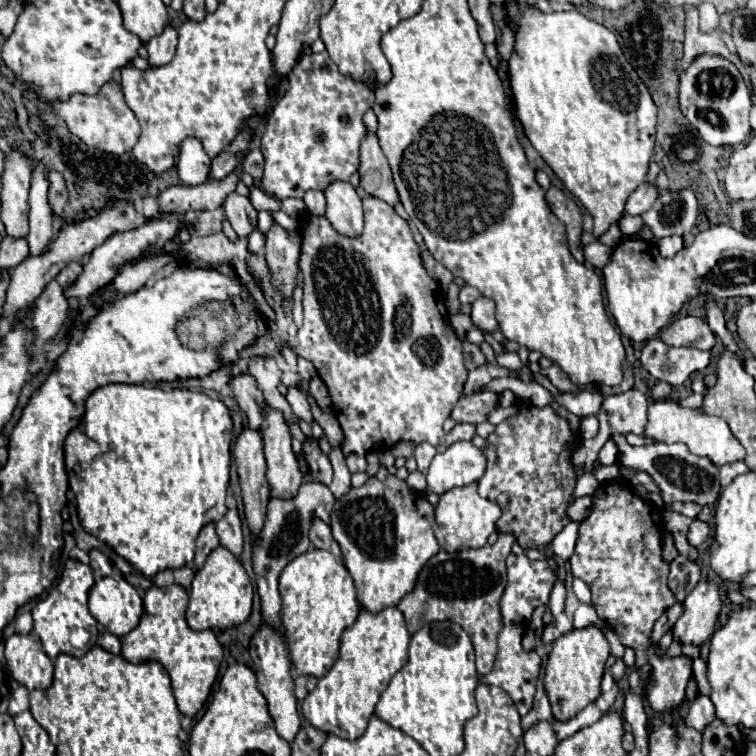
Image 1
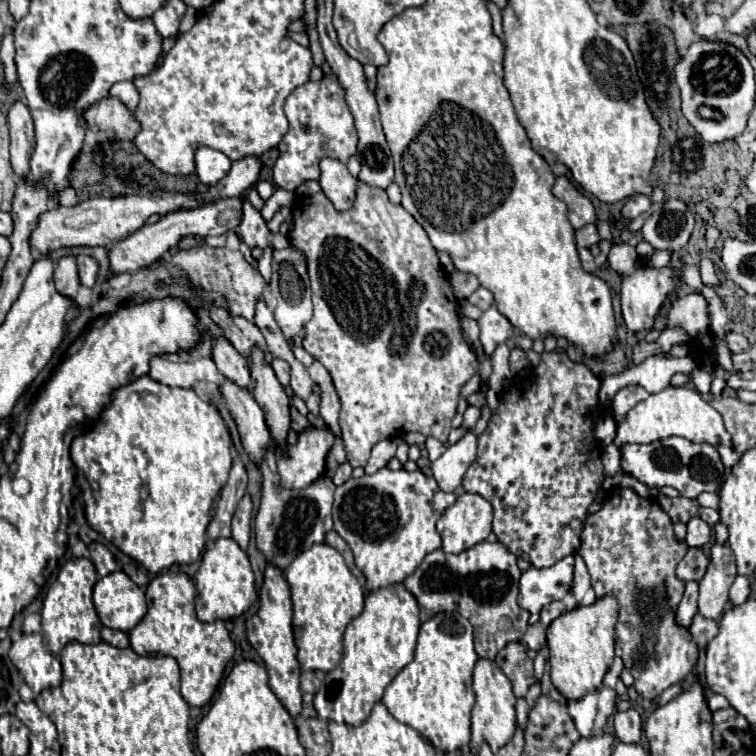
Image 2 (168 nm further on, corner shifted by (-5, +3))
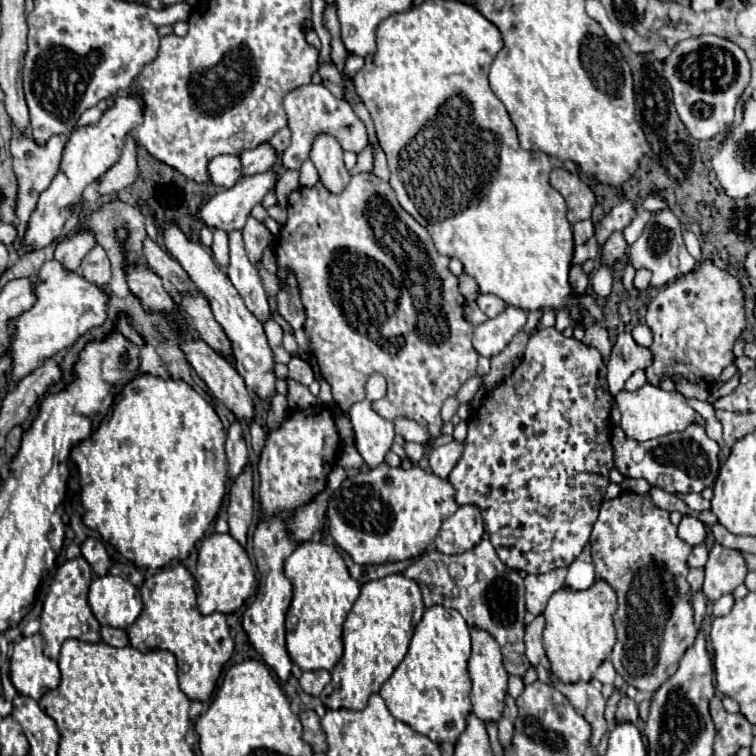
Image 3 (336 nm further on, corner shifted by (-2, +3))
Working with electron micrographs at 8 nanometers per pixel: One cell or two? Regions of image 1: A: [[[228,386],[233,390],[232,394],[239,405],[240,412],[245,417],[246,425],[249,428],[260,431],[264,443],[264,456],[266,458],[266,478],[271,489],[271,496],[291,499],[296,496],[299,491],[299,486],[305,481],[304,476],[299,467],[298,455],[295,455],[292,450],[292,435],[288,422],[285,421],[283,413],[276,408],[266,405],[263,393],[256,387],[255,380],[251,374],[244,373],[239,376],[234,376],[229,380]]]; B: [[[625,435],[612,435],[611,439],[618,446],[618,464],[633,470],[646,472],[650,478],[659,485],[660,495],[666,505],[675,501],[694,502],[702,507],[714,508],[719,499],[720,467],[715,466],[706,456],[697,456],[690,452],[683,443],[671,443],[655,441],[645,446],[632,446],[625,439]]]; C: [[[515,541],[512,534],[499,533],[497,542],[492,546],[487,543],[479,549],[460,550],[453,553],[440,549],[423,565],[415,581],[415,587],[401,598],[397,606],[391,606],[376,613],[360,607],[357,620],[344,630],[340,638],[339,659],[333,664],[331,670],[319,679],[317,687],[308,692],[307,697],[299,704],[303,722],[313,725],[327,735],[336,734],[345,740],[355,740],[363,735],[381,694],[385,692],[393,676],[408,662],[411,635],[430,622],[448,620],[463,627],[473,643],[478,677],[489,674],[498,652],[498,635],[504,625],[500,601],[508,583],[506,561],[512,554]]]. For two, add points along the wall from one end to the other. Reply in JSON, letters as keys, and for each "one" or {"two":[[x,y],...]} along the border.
{"A":{"two":[[266,405],[262,408],[260,430]]},"B":"one","C":{"two":[[397,606],[403,615],[406,629],[410,635]]}}

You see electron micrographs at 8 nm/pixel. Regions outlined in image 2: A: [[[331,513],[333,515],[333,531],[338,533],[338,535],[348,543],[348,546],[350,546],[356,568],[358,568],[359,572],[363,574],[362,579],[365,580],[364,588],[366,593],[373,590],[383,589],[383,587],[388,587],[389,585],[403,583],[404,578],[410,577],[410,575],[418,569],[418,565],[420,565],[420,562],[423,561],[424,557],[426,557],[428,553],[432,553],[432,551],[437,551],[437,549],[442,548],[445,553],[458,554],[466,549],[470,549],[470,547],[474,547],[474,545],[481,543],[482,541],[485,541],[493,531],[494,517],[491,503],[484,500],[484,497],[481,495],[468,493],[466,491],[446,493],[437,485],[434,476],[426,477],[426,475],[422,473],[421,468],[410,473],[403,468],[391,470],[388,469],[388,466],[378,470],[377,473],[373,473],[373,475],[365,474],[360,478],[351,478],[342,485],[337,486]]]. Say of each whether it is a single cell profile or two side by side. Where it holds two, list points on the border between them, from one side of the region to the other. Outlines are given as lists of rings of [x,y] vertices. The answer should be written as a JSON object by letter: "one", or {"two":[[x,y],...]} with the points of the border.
{"A":{"two":[[458,492],[455,500],[441,513],[436,521],[435,528],[441,539],[442,547]]}}

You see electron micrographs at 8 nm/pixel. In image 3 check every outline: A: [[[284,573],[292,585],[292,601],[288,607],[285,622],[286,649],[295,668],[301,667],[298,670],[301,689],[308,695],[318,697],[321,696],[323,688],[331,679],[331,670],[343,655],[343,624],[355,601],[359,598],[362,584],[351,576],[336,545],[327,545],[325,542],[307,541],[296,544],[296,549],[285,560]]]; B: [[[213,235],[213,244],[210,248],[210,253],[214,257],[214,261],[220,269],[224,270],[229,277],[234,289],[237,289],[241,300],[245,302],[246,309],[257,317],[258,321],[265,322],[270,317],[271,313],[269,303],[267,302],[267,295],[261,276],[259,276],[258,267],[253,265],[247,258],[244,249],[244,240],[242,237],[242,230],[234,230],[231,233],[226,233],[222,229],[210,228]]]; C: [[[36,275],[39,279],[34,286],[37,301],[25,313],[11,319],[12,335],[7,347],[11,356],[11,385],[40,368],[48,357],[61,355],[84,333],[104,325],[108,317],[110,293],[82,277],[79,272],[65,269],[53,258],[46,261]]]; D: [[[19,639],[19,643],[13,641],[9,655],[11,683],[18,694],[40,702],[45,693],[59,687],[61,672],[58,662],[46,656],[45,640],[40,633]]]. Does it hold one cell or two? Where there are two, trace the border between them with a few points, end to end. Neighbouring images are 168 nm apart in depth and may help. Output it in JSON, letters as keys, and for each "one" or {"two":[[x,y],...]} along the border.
{"A":{"two":[[330,671],[325,668],[318,668],[316,670],[304,670],[299,673]]},"B":{"two":[[228,233],[229,264],[225,271]]},"C":"one","D":"one"}

